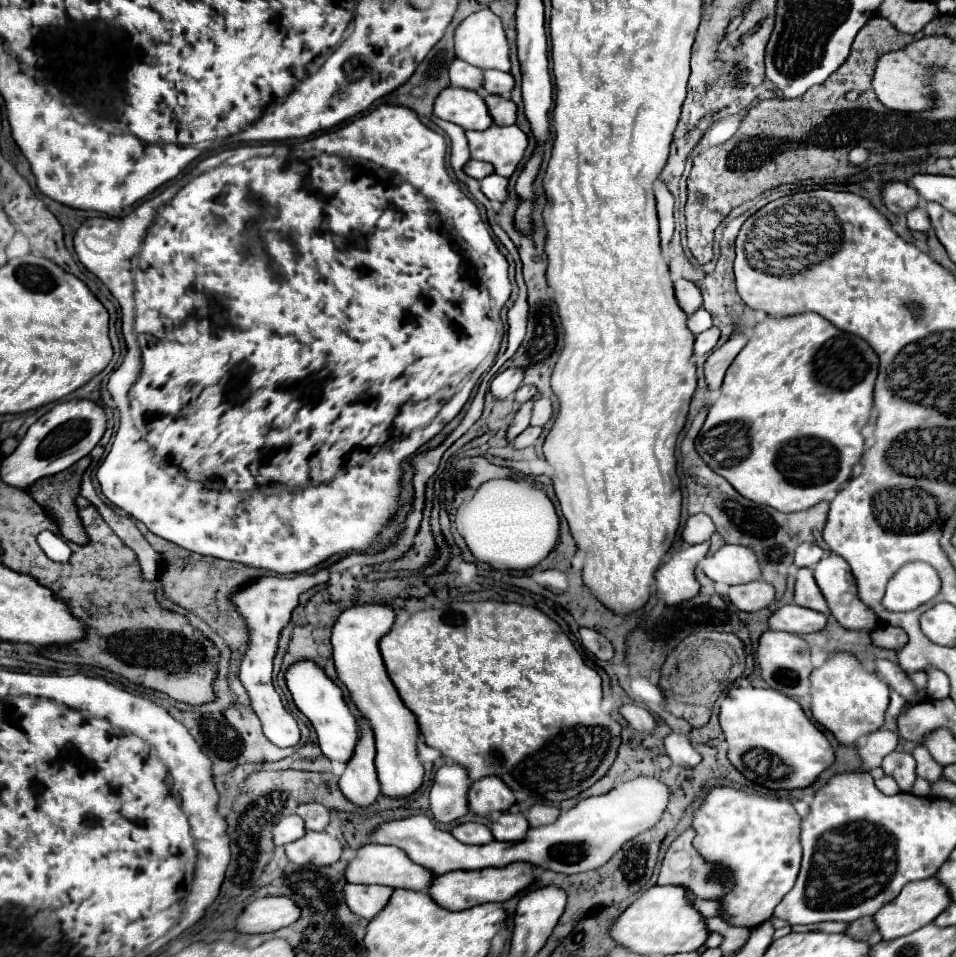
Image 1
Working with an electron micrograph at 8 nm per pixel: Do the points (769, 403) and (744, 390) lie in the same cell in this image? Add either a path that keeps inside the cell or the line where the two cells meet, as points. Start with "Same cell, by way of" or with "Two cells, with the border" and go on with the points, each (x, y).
Same cell, by way of (756, 403)

